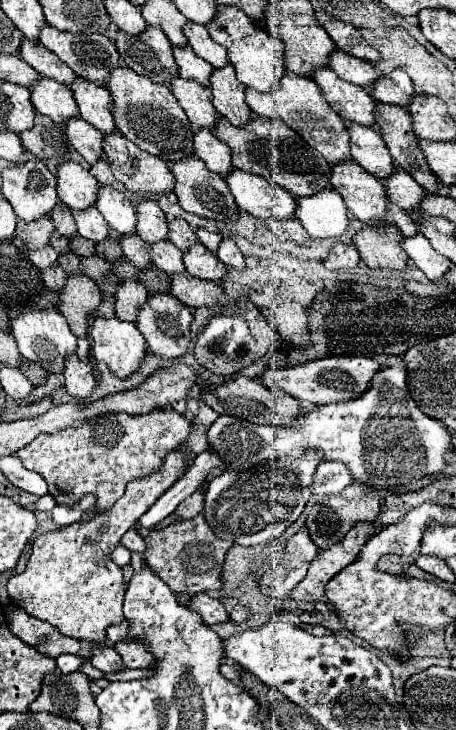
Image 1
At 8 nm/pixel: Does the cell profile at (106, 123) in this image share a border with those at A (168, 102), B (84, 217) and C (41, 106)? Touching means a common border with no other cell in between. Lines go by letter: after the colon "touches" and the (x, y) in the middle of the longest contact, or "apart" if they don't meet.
A: touches (109, 107)
B: apart
C: touches (73, 100)

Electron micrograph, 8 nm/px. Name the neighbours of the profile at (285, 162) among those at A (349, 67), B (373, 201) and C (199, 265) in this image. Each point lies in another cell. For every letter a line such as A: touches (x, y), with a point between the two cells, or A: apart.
A: apart
B: touches (330, 174)
C: apart

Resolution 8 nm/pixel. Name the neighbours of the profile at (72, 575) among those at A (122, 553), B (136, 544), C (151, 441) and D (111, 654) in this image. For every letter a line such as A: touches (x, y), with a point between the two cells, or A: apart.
A: touches (113, 560)
B: touches (125, 532)
C: touches (148, 474)
D: touches (99, 643)

